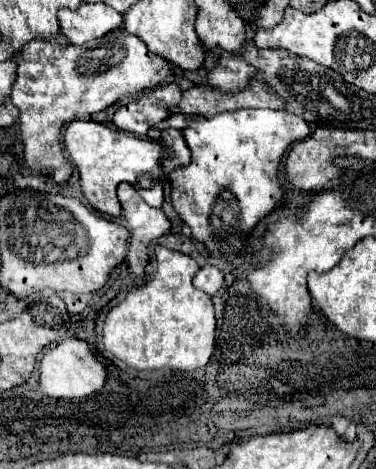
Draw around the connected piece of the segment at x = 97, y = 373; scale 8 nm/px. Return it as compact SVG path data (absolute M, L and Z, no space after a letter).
M67 339L67 341L59 343L57 347L49 349L43 355L39 369L41 369L41 373L39 373L41 391L55 399L81 399L81 397L93 395L107 381L105 365L93 355L89 343L81 341L81 339Z

